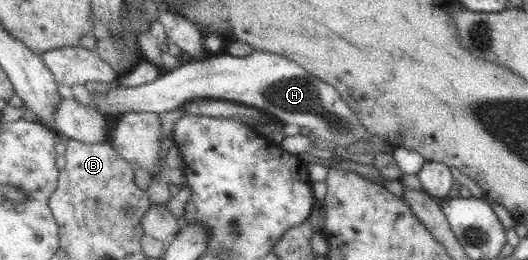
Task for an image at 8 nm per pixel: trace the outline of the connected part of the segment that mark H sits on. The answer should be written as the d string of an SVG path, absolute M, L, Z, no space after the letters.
M254 51L238 57L227 52L209 55L208 58L191 60L166 71L154 81L133 87L110 88L103 93L91 93L98 112L108 115L126 112L151 112L155 115L180 108L194 99L216 99L240 103L266 112L278 124L296 124L312 132L323 145L340 146L337 158L346 158L346 147L358 140L370 140L378 144L372 154L382 154L386 148L384 139L366 131L360 119L344 103L330 84L318 80L294 61L266 51Z

